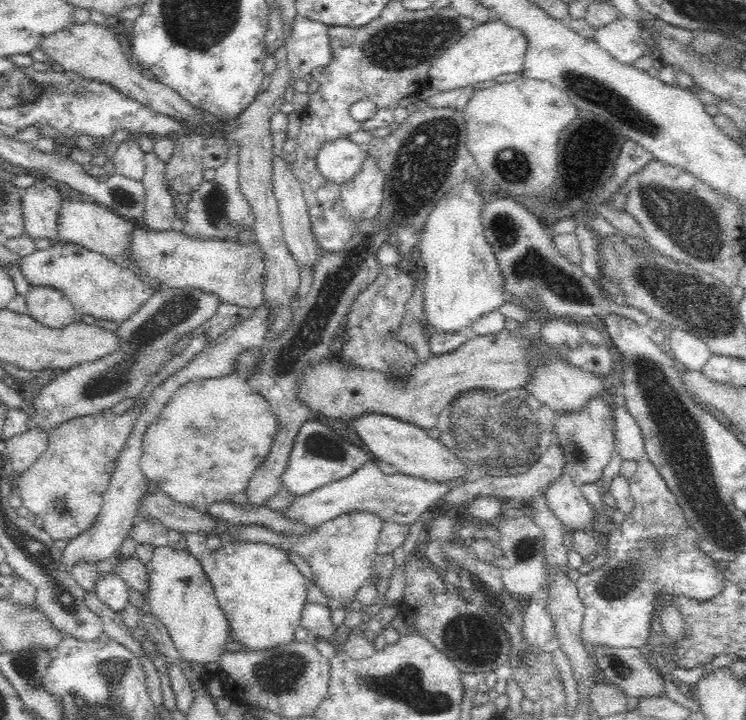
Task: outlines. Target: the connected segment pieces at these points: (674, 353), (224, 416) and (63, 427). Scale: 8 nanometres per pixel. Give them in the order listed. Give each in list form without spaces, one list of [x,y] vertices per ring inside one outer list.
[[[672,327],[668,340],[667,353],[682,369],[702,370],[713,353],[709,347],[689,331]]]
[[[236,374],[222,376],[222,378],[207,378],[204,380],[192,381],[176,391],[176,394],[168,400],[168,404],[161,413],[160,418],[146,431],[140,468],[149,481],[151,480],[157,484],[157,490],[166,493],[166,495],[170,495],[172,500],[176,502],[190,505],[194,510],[206,513],[209,505],[217,502],[230,501],[236,494],[245,492],[246,486],[248,486],[248,482],[250,482],[257,465],[262,464],[266,455],[270,452],[270,447],[274,442],[277,430],[278,422],[274,412],[269,406],[269,402],[261,394],[252,390],[252,387],[247,383],[247,379],[243,379]]]
[[[136,407],[130,408],[121,415],[106,410],[99,414],[74,418],[60,424],[54,430],[50,429],[48,431],[48,448],[44,450],[44,454],[28,470],[16,476],[16,488],[20,493],[23,506],[30,510],[30,514],[38,518],[41,528],[52,537],[52,540],[65,540],[68,542],[94,524],[117,465],[117,458],[126,439],[130,436],[140,412],[142,412],[142,407],[138,409]]]

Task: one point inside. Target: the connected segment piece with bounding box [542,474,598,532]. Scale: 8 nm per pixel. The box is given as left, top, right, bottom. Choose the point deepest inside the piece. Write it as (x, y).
(565, 498)

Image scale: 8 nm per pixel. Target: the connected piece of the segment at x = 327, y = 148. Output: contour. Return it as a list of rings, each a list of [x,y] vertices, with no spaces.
[[[338,138],[322,144],[315,161],[322,176],[340,186],[360,174],[366,158],[368,151],[364,146],[350,139]]]

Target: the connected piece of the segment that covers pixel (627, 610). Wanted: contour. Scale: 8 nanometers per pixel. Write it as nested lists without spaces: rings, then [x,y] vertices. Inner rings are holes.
[[[644,454],[642,458],[637,462],[637,469],[632,477],[629,478],[630,495],[634,498],[634,510],[625,516],[626,518],[622,523],[617,524],[617,529],[611,530],[608,535],[608,542],[606,545],[608,560],[606,564],[597,570],[589,573],[582,574],[577,580],[578,595],[584,603],[584,618],[582,620],[582,634],[581,638],[584,639],[586,644],[591,646],[605,646],[606,648],[643,648],[650,643],[652,636],[650,618],[654,614],[654,607],[656,607],[656,600],[659,597],[658,594],[669,594],[671,596],[684,595],[688,598],[694,598],[697,601],[705,601],[712,598],[715,594],[718,594],[723,587],[723,573],[718,571],[717,564],[707,556],[707,554],[699,547],[698,533],[690,524],[687,523],[682,509],[678,506],[676,497],[670,492],[669,487],[664,482],[662,475],[657,471],[657,467],[654,463],[649,461],[649,457]]]

